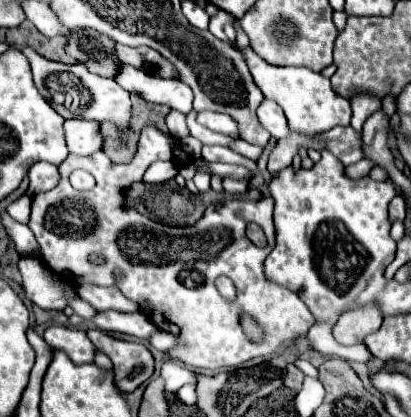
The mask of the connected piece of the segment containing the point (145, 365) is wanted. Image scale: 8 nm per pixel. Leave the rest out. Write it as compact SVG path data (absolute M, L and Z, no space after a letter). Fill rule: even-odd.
M87 330L87 336L99 352L107 354L113 360L115 386L121 392L133 392L137 386L151 378L153 356L143 344L117 340L101 330Z

